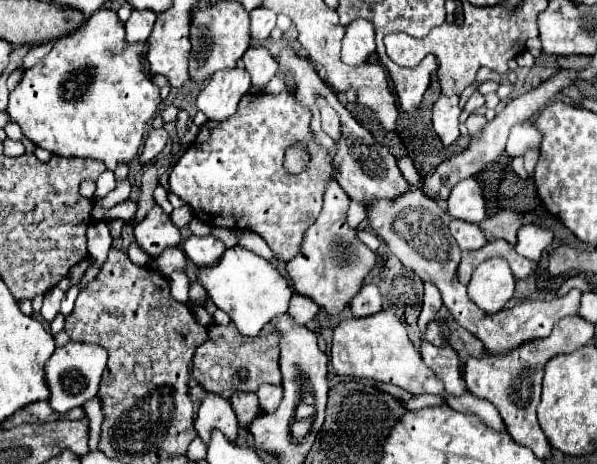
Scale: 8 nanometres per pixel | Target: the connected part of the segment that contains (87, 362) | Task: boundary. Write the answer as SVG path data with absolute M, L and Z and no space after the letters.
M69 342L67 346L57 348L45 366L45 378L49 386L49 400L47 400L49 406L59 414L83 406L99 392L99 382L103 378L105 368L107 368L107 352L101 346Z

